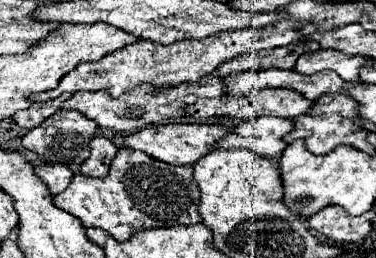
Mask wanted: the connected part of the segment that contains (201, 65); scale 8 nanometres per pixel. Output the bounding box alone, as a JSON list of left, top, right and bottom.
[32,28,268,102]

